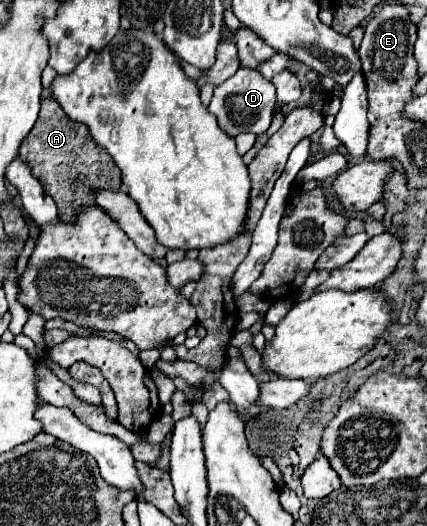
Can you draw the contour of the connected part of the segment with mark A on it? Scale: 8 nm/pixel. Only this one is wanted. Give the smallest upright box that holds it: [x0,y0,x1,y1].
[20,97,120,221]

